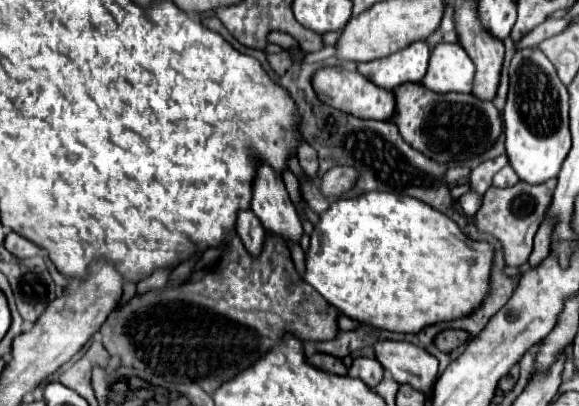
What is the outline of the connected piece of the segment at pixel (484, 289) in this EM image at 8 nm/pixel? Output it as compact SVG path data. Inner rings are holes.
M366 192L358 198L348 198L348 200L336 200L330 204L330 208L320 214L320 222L314 228L312 240L310 240L310 250L306 254L306 274L302 276L304 282L308 282L316 292L320 292L332 306L336 306L342 314L362 322L370 324L374 328L382 330L392 330L392 332L402 332L402 334L416 334L426 326L438 324L438 322L452 322L458 318L470 316L476 308L482 306L482 302L490 294L490 274L492 274L492 264L494 264L494 244L484 242L484 240L470 240L454 220L450 220L446 214L438 212L436 208L430 208L428 204L414 200L410 196L402 194L390 194L390 192Z

